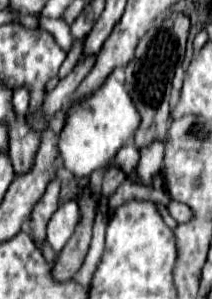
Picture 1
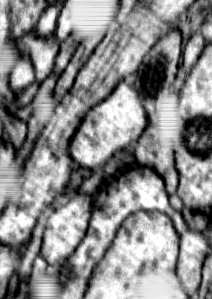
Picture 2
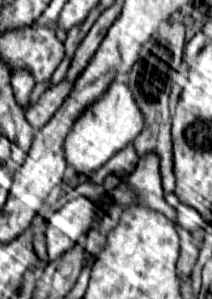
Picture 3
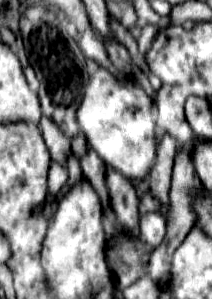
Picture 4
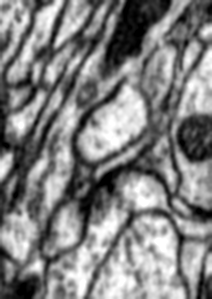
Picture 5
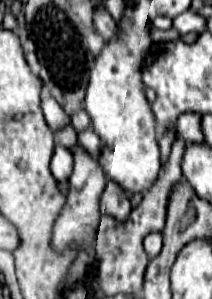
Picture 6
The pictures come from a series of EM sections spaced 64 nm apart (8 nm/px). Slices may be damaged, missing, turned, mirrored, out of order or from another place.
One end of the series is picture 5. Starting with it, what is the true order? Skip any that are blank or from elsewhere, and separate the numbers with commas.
5, 2, 3, 1, 4, 6

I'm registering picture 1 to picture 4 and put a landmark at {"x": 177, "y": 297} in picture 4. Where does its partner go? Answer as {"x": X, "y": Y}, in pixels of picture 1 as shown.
{"x": 34, "y": 297}

